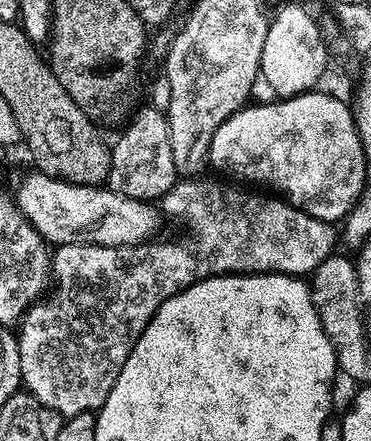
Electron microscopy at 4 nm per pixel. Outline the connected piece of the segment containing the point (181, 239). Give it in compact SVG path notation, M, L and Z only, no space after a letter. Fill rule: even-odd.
M180 179L171 190L162 198L162 205L168 213L173 213L180 220L184 233L177 235L173 241L160 241L161 239L149 239L140 245L123 245L122 247L98 247L97 245L57 245L50 257L50 288L43 299L37 299L24 310L24 316L18 322L18 344L20 347L20 379L23 388L31 396L35 397L37 405L45 405L47 409L53 409L61 418L67 419L83 413L96 413L106 403L106 395L110 395L110 387L118 379L122 371L122 363L134 351L134 343L146 331L150 319L174 295L178 295L186 287L194 283L204 281L207 277L222 277L230 273L285 273L287 277L303 278L311 275L323 261L333 256L332 249L338 245L338 229L335 224L319 221L309 213L295 209L293 205L281 199L279 196L263 197L260 193L247 193L244 189L235 189L232 185L223 185L220 181L196 181L200 179Z

